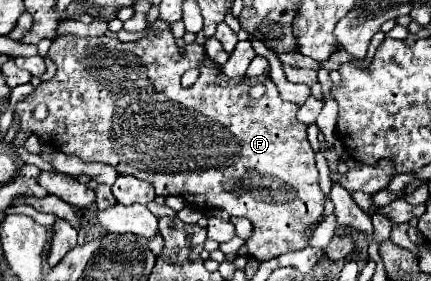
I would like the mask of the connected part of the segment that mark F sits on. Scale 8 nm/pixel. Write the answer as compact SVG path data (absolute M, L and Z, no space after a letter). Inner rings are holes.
M158 20L154 26L158 34L144 38L140 42L126 42L124 50L118 50L120 44L116 38L108 38L108 36L100 36L100 38L76 38L76 36L60 36L52 42L48 58L56 64L56 74L50 82L42 82L38 88L34 88L34 92L30 96L26 96L20 104L16 104L16 114L20 118L20 128L22 130L30 130L32 134L36 134L40 138L40 142L48 142L52 148L64 152L64 154L76 154L86 162L104 162L110 164L118 170L118 174L128 174L140 180L146 180L154 186L156 196L182 196L192 208L224 208L228 214L232 216L244 216L252 222L252 236L246 240L246 248L248 254L258 258L260 262L276 258L288 250L302 250L308 246L310 236L306 236L306 230L314 228L318 222L322 222L324 218L324 194L318 186L318 170L316 170L316 162L314 162L314 152L310 148L310 142L306 138L306 126L302 122L296 120L296 104L292 102L284 102L278 94L278 88L274 86L274 82L266 76L256 76L254 80L250 80L248 76L240 76L240 78L228 78L220 68L206 68L200 66L202 56L204 56L204 48L198 44L190 44L186 46L186 56L180 56L178 46L174 42L174 36L170 32L170 24ZM190 68L200 68L200 76L198 80L190 86L190 88L182 88L180 86L180 78L186 70ZM256 84L264 84L266 92L262 98L254 100L250 98L250 88ZM38 104L46 104L48 106L48 116L44 120L34 120L32 112Z

